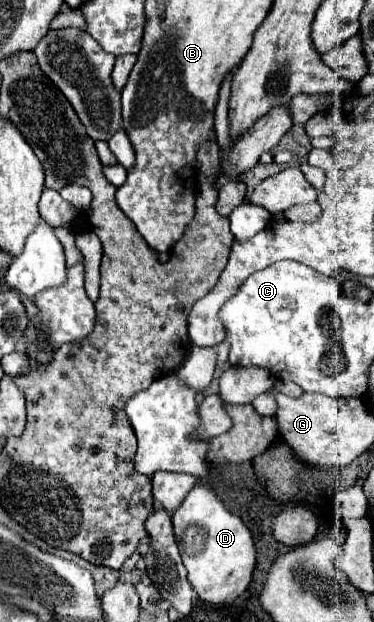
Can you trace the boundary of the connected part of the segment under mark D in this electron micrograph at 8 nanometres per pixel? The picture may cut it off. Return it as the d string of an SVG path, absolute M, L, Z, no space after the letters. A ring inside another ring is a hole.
M196 485L180 509L172 515L176 541L184 567L188 569L188 581L206 603L228 603L240 597L252 581L256 567L256 549L250 529L240 517L232 515L218 499L210 485Z

